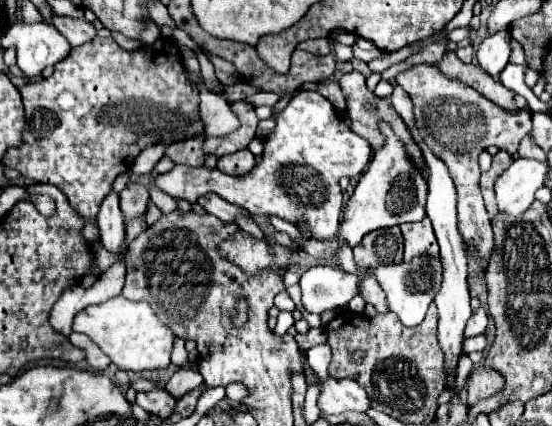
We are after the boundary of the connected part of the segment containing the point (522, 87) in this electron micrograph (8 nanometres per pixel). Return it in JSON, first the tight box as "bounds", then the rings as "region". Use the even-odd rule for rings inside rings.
{"bounds":[500,64,532,98],"region":[[[508,64],[502,74],[500,74],[500,82],[510,88],[512,92],[524,96],[524,98],[532,98],[532,90],[524,84],[524,66],[516,66],[516,64]]]}

